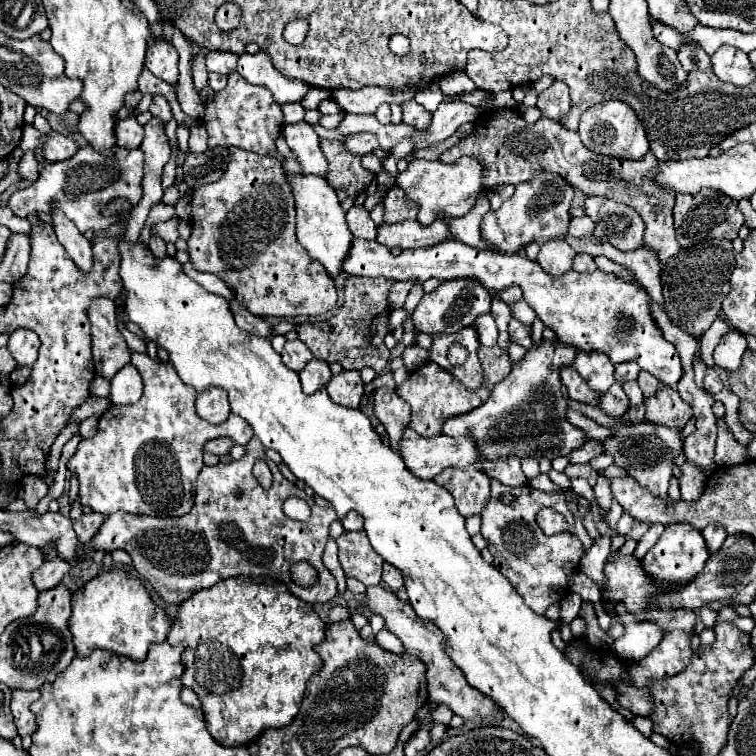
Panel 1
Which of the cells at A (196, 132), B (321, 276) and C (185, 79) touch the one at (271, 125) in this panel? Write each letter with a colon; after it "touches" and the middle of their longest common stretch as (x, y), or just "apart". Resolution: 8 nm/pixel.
A: touches (206, 133)
B: touches (254, 152)
C: touches (203, 112)

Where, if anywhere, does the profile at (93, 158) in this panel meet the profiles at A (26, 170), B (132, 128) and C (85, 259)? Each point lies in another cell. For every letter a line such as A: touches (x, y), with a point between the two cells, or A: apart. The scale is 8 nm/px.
A: touches (37, 178)
B: touches (127, 147)
C: touches (69, 219)

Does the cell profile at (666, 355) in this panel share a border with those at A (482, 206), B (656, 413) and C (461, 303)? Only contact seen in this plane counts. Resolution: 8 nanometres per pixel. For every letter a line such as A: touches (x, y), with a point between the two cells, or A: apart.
A: touches (470, 245)
B: touches (669, 386)
C: touches (471, 279)

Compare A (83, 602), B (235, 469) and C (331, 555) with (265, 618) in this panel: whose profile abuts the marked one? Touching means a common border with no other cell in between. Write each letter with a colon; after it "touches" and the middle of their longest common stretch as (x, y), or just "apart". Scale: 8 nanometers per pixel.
A: touches (170, 629)
B: touches (202, 589)
C: apart

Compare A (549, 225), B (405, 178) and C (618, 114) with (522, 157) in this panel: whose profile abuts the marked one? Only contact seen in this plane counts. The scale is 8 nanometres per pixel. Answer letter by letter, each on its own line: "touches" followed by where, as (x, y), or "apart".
A: touches (551, 173)
B: touches (460, 157)
C: touches (605, 154)

